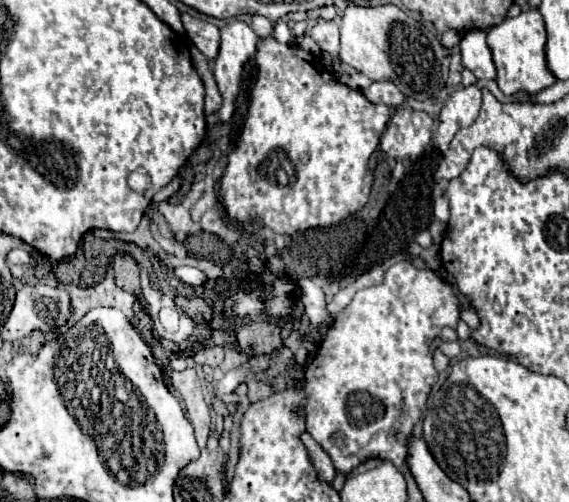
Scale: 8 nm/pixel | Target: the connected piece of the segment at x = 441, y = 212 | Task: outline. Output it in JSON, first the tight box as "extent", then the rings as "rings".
{"extent":[433,197,449,223],"rings":[[[435,197],[435,201],[433,201],[433,211],[435,211],[435,217],[437,219],[441,219],[443,223],[447,223],[449,221],[449,201],[447,201],[447,197]]]}

